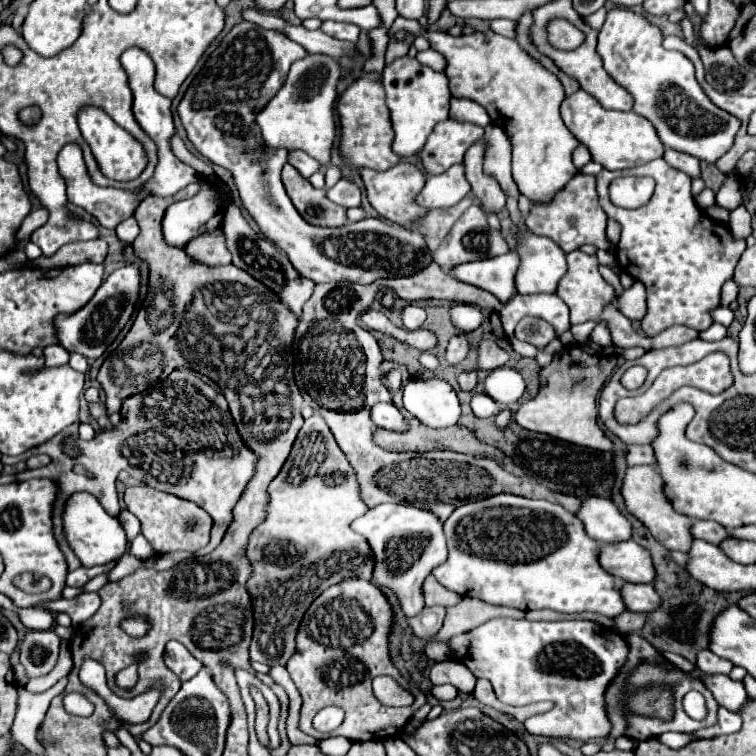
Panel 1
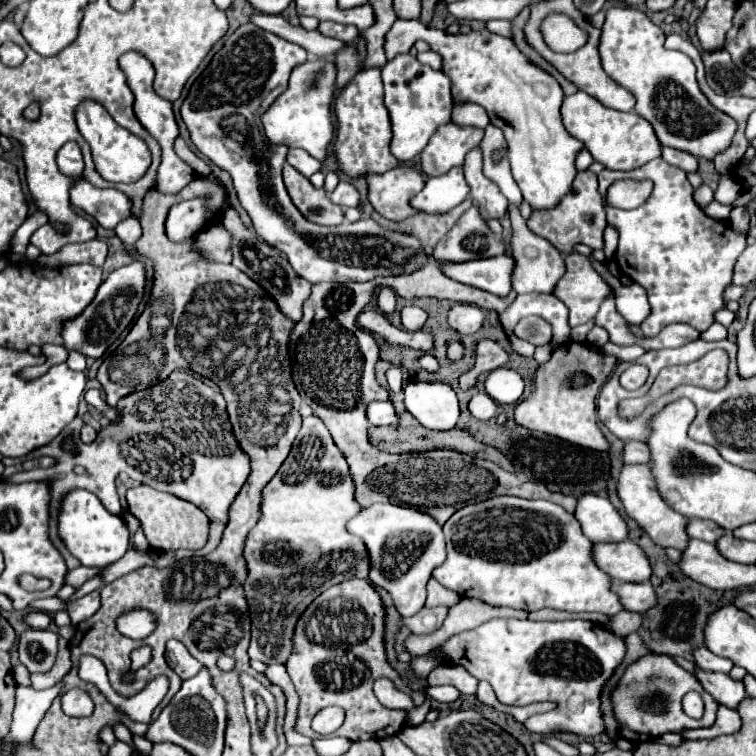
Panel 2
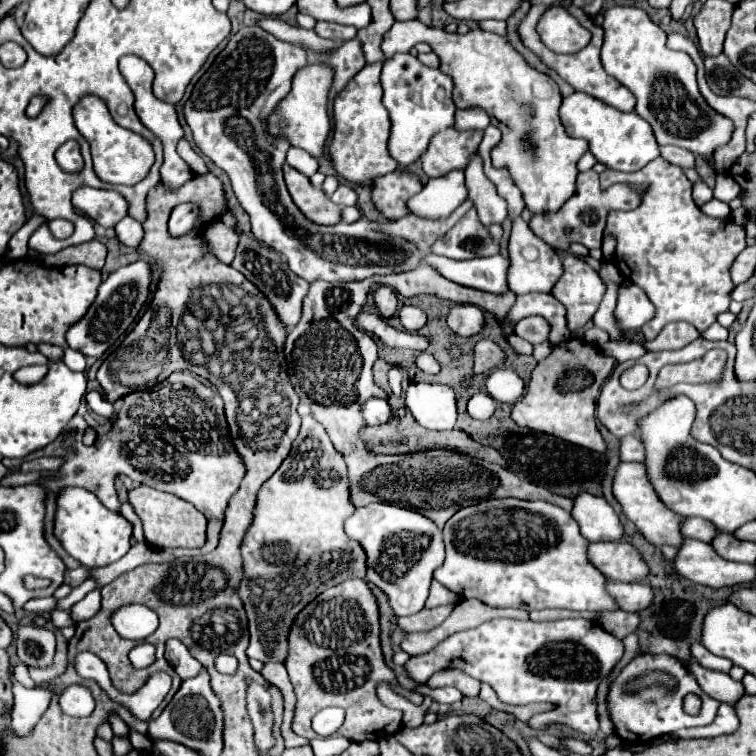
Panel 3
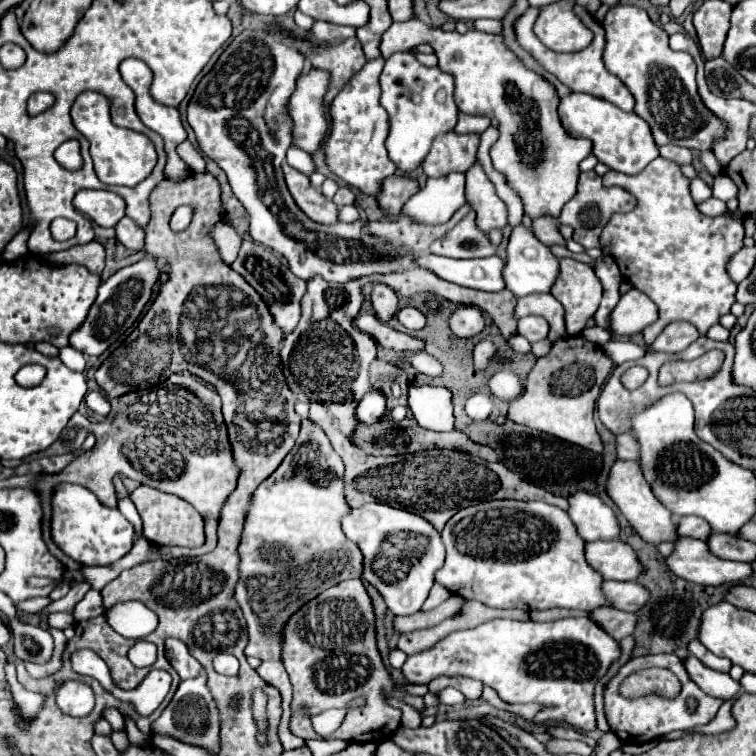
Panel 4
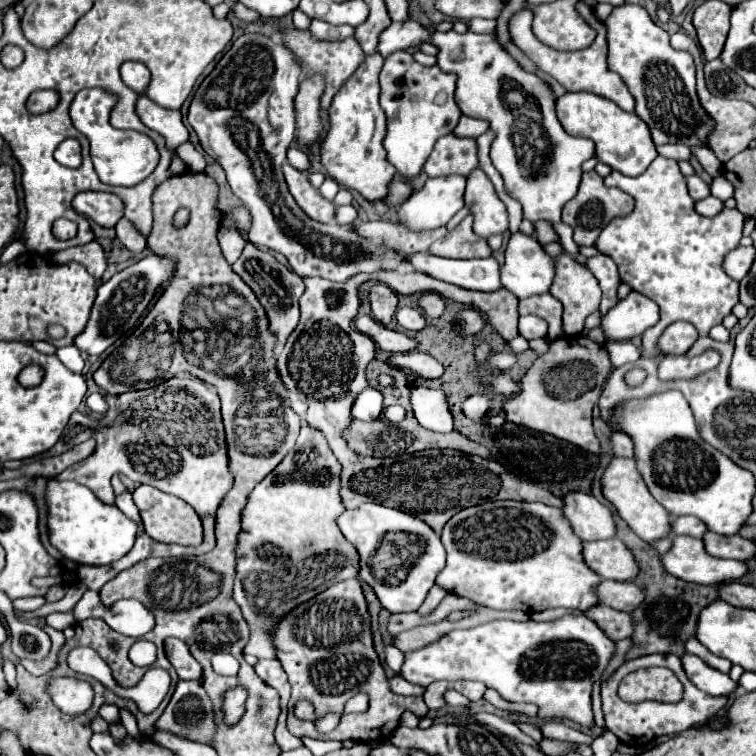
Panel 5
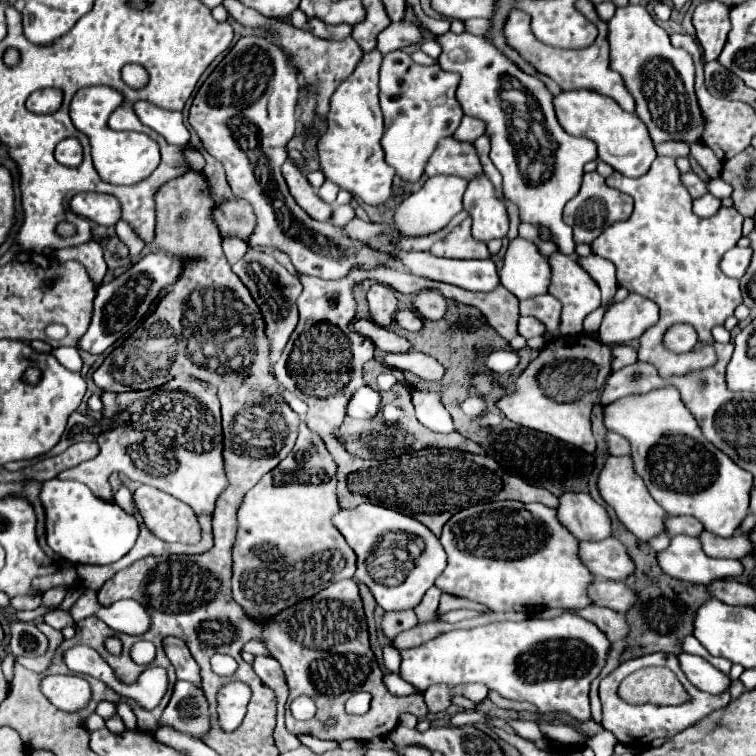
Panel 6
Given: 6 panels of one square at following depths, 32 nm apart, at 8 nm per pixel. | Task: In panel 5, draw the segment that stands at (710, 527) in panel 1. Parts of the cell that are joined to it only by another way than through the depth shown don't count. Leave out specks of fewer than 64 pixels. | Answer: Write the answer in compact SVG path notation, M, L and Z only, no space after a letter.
M678 516L670 522L670 528L672 528L672 536L686 534L686 536L702 538L702 534L706 532L706 526L696 516Z

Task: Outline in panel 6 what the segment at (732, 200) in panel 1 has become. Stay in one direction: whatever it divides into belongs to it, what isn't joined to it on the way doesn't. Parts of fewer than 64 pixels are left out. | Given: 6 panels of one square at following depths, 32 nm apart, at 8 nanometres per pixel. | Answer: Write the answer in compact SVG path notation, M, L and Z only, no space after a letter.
M714 178L708 182L708 192L714 194L716 198L726 198L732 194L732 186L726 184L722 178Z

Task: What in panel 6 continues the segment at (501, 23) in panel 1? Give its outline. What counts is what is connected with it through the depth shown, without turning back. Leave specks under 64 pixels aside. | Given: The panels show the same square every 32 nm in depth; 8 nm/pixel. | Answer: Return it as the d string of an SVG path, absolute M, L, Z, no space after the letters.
M472 18L472 20L466 20L464 26L466 26L466 32L472 32L476 36L482 36L482 34L486 34L490 22L484 20L484 18Z

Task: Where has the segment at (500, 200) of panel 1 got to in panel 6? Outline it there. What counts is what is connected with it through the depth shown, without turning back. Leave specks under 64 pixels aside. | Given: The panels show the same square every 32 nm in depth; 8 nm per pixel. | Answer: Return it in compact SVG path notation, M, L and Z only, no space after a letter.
M486 176L468 182L464 210L472 218L472 236L478 242L488 244L496 238L502 240L508 234L506 206L496 198L494 186Z

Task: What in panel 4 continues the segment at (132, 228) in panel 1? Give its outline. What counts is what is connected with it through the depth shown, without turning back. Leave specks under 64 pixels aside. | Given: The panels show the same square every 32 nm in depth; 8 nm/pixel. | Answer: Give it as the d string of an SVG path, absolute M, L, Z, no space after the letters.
M122 218L116 226L116 238L132 252L140 252L144 250L144 232L140 230L140 226L136 226L130 218Z

